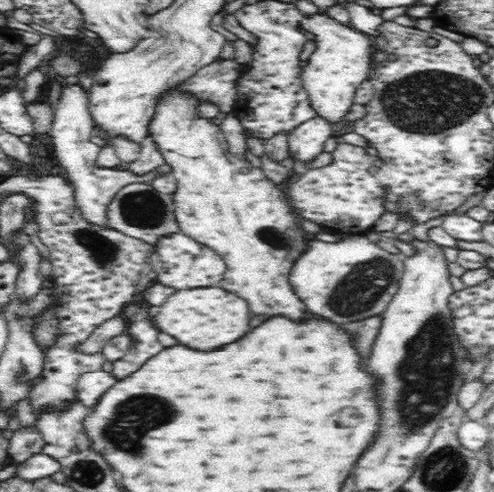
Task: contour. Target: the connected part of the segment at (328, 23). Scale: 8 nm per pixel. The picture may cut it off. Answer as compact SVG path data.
M318 14L318 16L306 17L302 22L301 28L312 30L315 36L315 51L310 55L309 61L303 67L301 81L303 91L308 95L310 107L316 111L316 116L324 119L330 125L344 122L350 107L353 105L353 98L358 87L368 78L370 74L370 63L373 61L374 43L370 41L370 36L356 29L344 26L344 23L336 22L334 18L328 18L329 15Z

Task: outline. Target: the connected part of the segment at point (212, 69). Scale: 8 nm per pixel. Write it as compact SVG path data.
M233 59L216 60L212 64L201 68L194 76L190 76L178 86L178 93L194 97L198 104L210 103L218 107L218 113L232 114L231 110L236 102L236 76L240 74L242 66Z

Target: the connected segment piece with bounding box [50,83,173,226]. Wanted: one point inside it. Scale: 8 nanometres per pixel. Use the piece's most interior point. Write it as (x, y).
(71, 133)

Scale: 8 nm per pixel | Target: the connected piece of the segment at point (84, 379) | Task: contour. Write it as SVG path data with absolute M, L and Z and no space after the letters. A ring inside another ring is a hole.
M102 369L86 372L84 375L78 376L78 380L76 380L77 400L88 409L94 407L105 392L104 390L112 388L116 381L117 377Z

